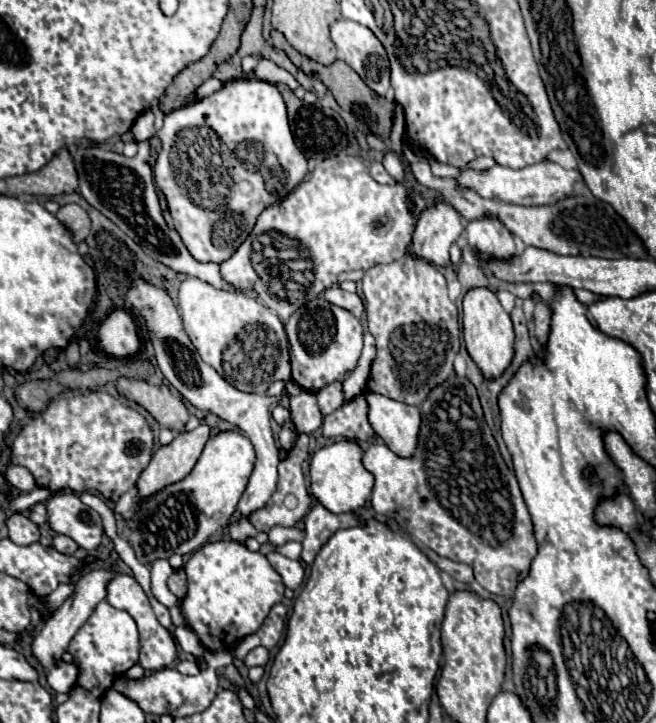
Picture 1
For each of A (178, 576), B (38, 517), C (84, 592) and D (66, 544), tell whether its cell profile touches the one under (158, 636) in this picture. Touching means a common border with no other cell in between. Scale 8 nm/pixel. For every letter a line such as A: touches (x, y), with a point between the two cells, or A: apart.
A: apart
B: apart
C: touches (106, 584)
D: apart

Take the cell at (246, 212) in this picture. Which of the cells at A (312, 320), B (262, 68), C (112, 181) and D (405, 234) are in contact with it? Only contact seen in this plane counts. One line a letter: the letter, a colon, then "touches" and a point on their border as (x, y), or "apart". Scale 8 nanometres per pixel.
A: apart
B: touches (266, 81)
C: touches (191, 254)
D: touches (259, 216)

